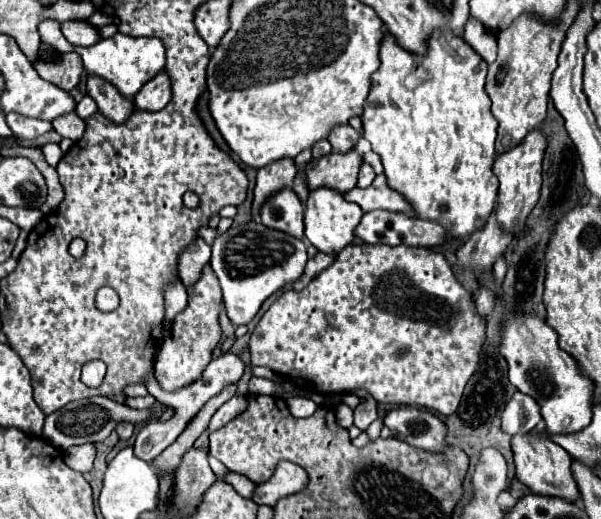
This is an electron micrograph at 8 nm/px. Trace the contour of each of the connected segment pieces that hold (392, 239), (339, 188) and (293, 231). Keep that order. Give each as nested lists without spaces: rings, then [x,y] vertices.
[[[371,210],[361,218],[357,238],[367,244],[437,246],[445,242],[445,230],[435,222],[415,220],[409,214]]]
[[[351,150],[349,154],[331,152],[319,160],[311,160],[305,172],[305,184],[309,190],[317,188],[331,188],[335,192],[347,192],[357,184],[357,172],[363,158]]]
[[[289,188],[273,194],[261,208],[261,222],[303,240],[303,204]]]

